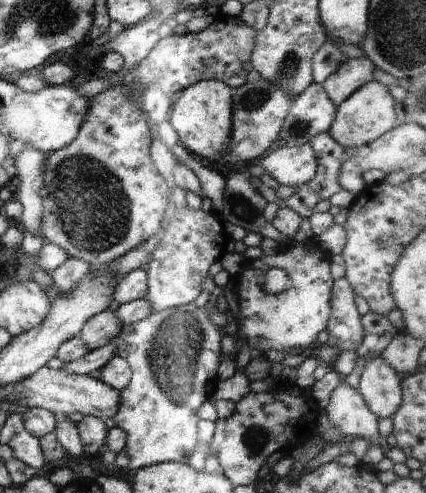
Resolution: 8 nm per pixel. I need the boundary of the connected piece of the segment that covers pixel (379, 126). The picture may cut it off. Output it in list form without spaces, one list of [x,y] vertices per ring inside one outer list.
[[[376,80],[368,81],[337,107],[329,133],[345,149],[370,144],[370,141],[379,139],[398,123],[395,104],[388,86]]]

